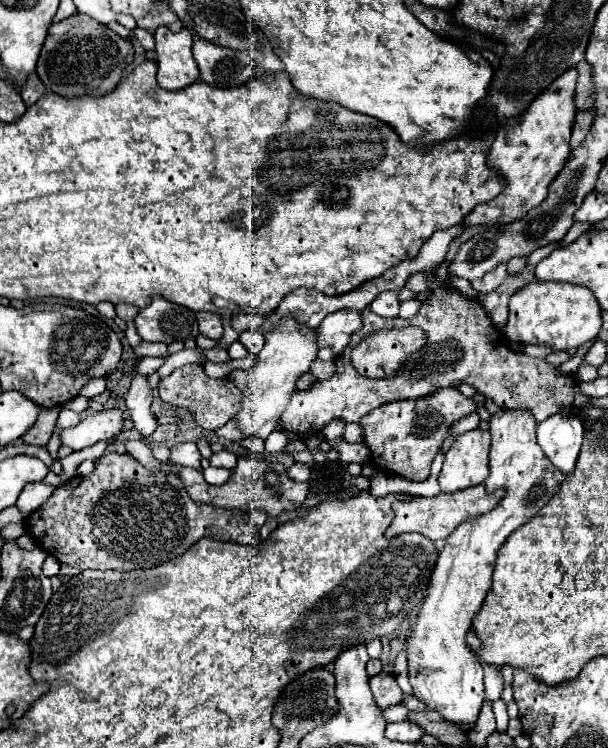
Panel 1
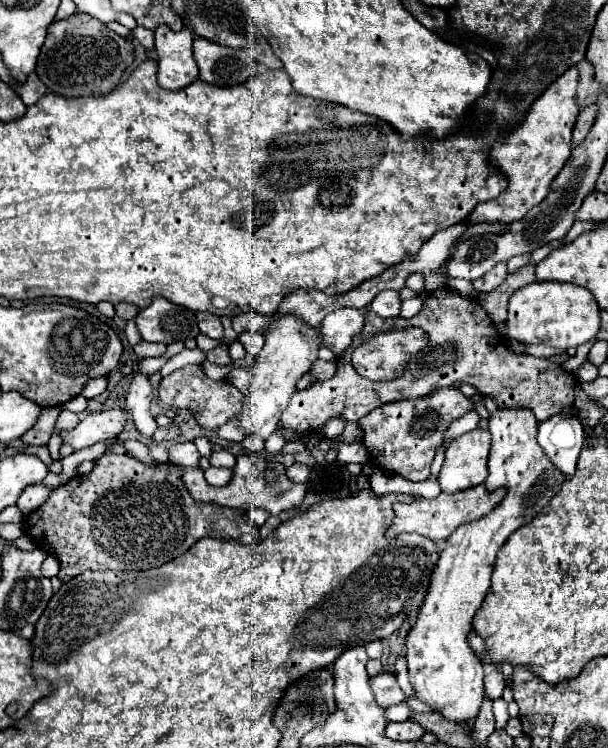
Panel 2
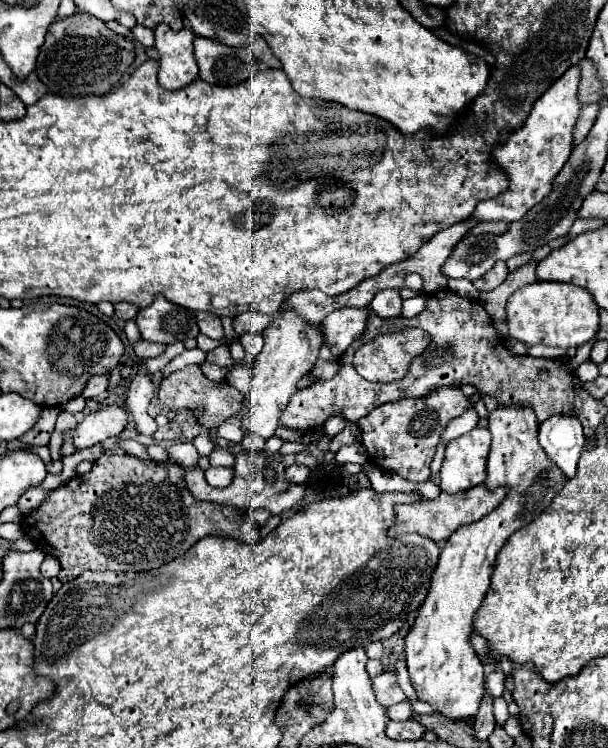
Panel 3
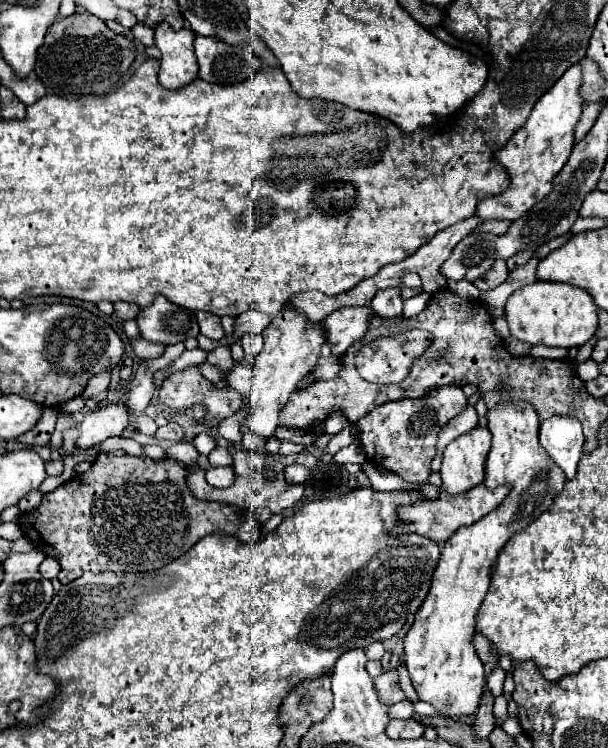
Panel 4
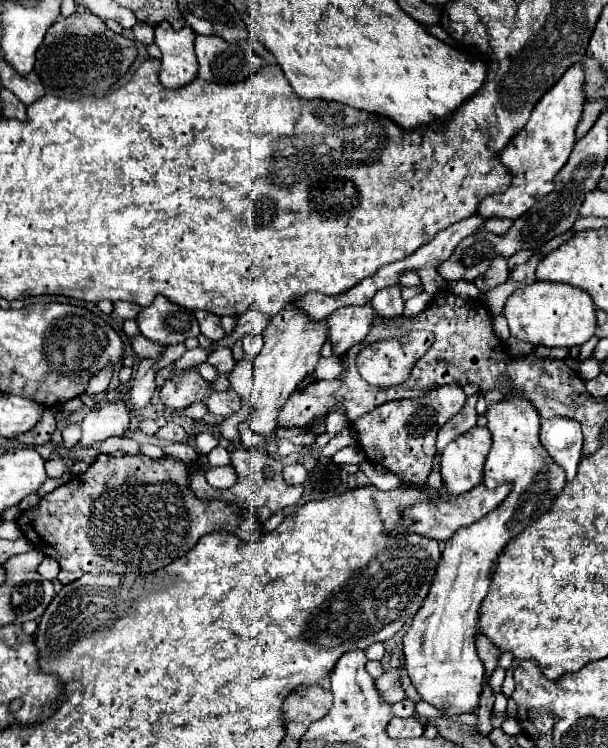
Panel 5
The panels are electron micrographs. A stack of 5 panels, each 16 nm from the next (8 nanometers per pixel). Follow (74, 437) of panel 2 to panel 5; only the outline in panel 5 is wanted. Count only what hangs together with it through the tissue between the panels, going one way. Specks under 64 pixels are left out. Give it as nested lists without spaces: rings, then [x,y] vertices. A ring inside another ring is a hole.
[[[108,402],[92,408],[82,422],[82,446],[102,442],[110,436],[122,436],[130,426],[130,408],[124,402]]]

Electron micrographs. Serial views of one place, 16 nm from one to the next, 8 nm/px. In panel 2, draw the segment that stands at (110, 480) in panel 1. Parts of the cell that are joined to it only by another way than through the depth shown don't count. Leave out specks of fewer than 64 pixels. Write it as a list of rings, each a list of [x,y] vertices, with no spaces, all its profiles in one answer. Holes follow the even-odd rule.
[[[104,452],[90,474],[74,476],[68,484],[52,490],[48,500],[22,520],[22,528],[36,548],[58,558],[58,578],[68,582],[84,570],[130,572],[158,568],[182,556],[206,536],[258,544],[258,526],[246,522],[244,510],[196,502],[184,488],[182,470],[176,464],[150,468],[134,456]]]

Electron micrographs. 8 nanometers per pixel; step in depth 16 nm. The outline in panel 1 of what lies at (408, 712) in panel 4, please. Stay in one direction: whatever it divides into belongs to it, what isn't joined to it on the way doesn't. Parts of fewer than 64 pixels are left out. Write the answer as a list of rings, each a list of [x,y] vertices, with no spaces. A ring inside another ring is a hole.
[[[398,704],[398,706],[392,706],[392,708],[386,708],[386,710],[384,710],[384,718],[386,718],[386,722],[406,720],[406,716],[408,716],[408,708],[406,708],[406,704]]]

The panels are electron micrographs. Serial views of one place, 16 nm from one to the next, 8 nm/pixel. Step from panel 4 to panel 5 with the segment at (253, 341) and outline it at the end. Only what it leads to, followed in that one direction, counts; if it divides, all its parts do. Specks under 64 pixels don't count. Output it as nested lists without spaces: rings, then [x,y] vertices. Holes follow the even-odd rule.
[[[246,334],[242,338],[242,344],[244,344],[244,350],[250,358],[256,358],[262,350],[262,336],[254,336],[254,334]]]

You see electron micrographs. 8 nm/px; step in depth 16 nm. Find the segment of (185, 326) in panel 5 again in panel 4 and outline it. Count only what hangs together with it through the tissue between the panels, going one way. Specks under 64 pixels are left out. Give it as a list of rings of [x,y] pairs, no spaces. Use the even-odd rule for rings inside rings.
[[[156,296],[152,306],[144,308],[138,318],[140,334],[158,344],[178,344],[186,338],[196,338],[200,334],[198,322],[192,310],[168,302],[164,296]]]

